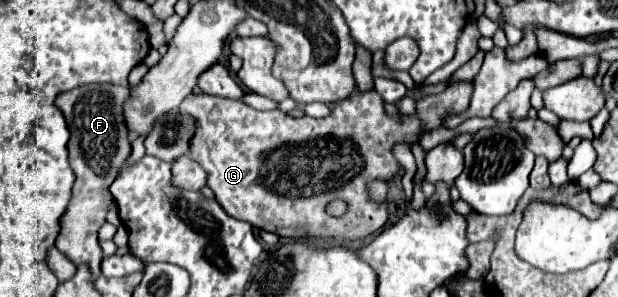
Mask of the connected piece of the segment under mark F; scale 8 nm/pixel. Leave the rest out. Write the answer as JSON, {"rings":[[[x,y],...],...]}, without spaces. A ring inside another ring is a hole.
{"rings":[[[88,84],[82,88],[74,88],[70,92],[62,92],[56,98],[56,106],[66,118],[70,140],[68,140],[68,160],[74,170],[74,186],[72,186],[72,202],[60,218],[60,234],[56,238],[56,248],[72,260],[76,266],[86,264],[96,280],[100,276],[102,248],[98,244],[98,228],[106,222],[108,212],[108,186],[114,182],[120,166],[130,154],[130,134],[124,126],[122,104],[128,98],[128,86],[114,84]]]}

